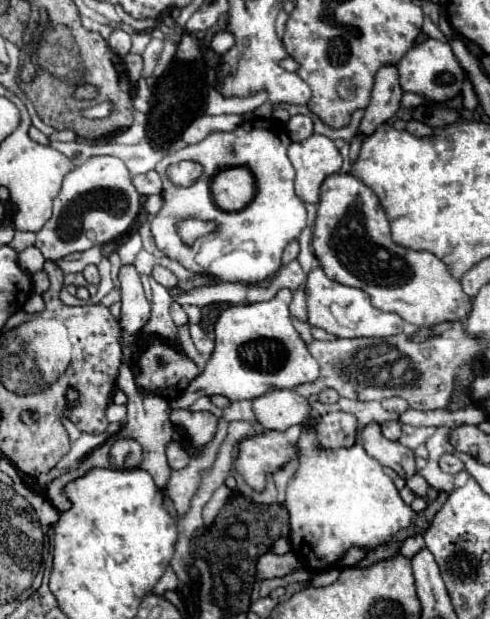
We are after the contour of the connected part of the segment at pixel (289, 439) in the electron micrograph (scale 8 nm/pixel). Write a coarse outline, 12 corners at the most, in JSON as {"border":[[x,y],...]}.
{"border":[[301,427],[239,443],[237,471],[255,491],[297,457]]}

